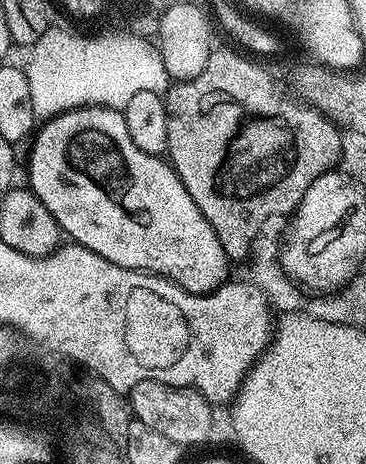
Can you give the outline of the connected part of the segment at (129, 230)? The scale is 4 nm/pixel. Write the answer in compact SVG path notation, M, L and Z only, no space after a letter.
M77 107L74 111L46 118L42 123L45 124L42 127L40 124L31 139L33 148L29 151L27 183L72 242L129 271L161 275L193 295L209 295L230 278L231 260L226 257L223 245L219 245L215 229L211 229L207 217L203 217L199 205L195 205L172 166L160 155L143 153L143 149L131 141L120 110Z

